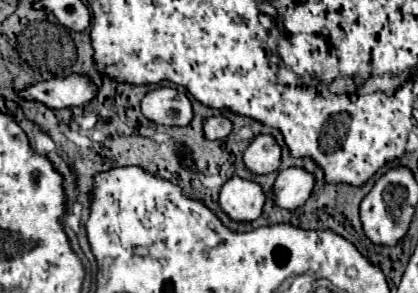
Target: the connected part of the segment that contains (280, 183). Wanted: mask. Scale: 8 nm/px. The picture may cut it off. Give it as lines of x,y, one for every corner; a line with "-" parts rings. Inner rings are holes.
290,167
282,171
272,187
274,203
282,209
298,209
306,203
314,189
314,177
306,169

